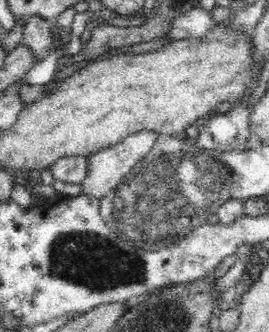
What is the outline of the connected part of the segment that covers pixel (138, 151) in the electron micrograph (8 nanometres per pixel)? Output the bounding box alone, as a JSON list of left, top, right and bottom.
[81,130,162,198]

